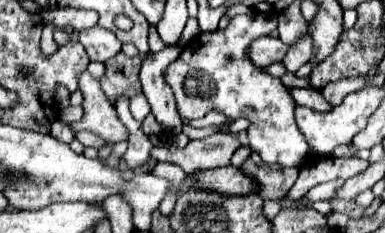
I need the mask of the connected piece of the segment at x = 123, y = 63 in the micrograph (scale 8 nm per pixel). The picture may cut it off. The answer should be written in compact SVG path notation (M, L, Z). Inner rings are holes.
M124 52L116 54L114 58L104 62L106 74L100 80L102 90L106 92L108 100L112 104L118 100L118 96L136 96L142 94L140 82L138 82L138 58L128 58ZM118 68L126 68L126 74L118 74Z

